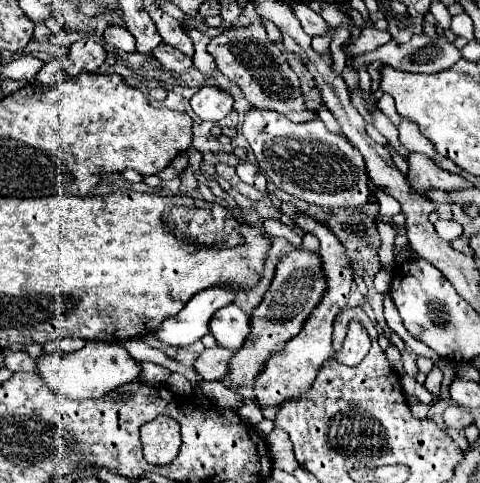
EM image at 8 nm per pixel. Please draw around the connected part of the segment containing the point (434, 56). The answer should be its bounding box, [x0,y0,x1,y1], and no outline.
[353,34,461,74]

